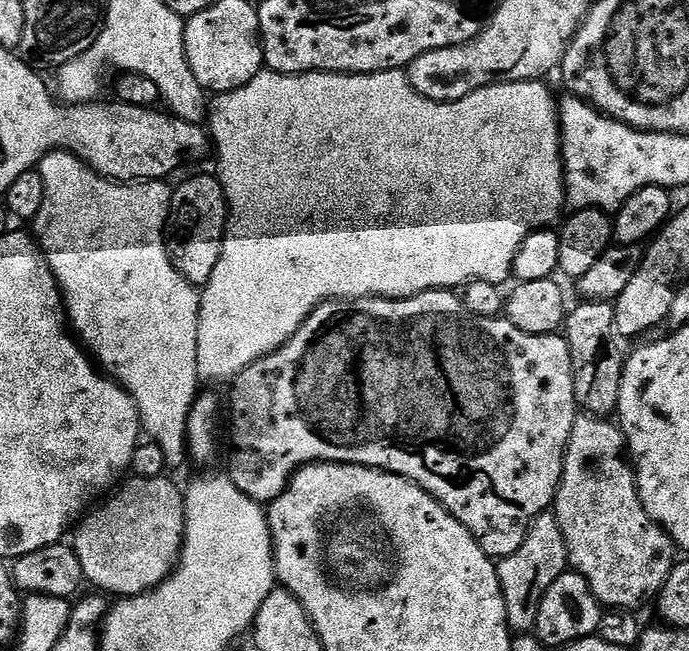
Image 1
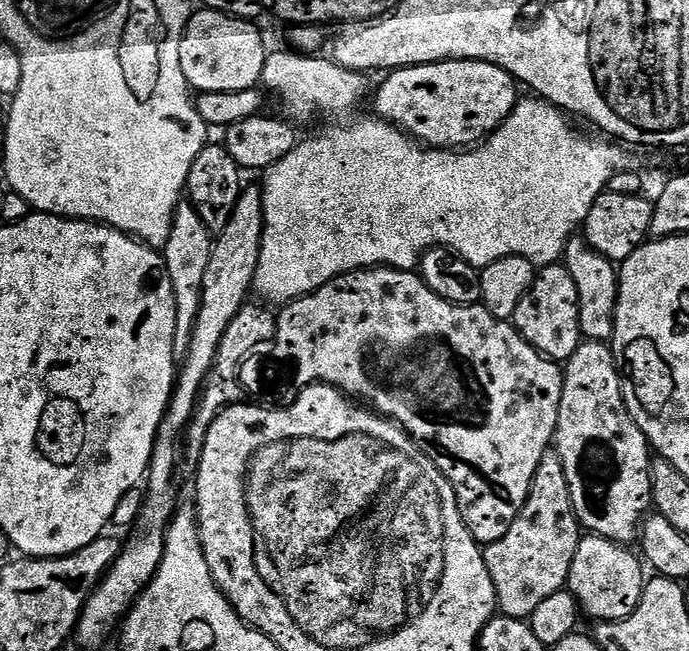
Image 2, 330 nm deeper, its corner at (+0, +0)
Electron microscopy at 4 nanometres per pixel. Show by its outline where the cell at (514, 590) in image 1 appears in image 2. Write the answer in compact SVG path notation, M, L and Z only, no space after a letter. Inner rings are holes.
M556 454L544 456L532 483L532 492L520 511L520 517L516 519L514 526L510 526L510 530L502 539L483 549L484 561L496 586L499 611L503 615L513 616L515 620L527 621L531 618L534 610L538 610L538 606L542 606L542 602L546 602L550 594L561 591L567 585L570 566L574 562L574 554L578 550L581 539L582 525L577 520L572 505L570 486L563 462Z

